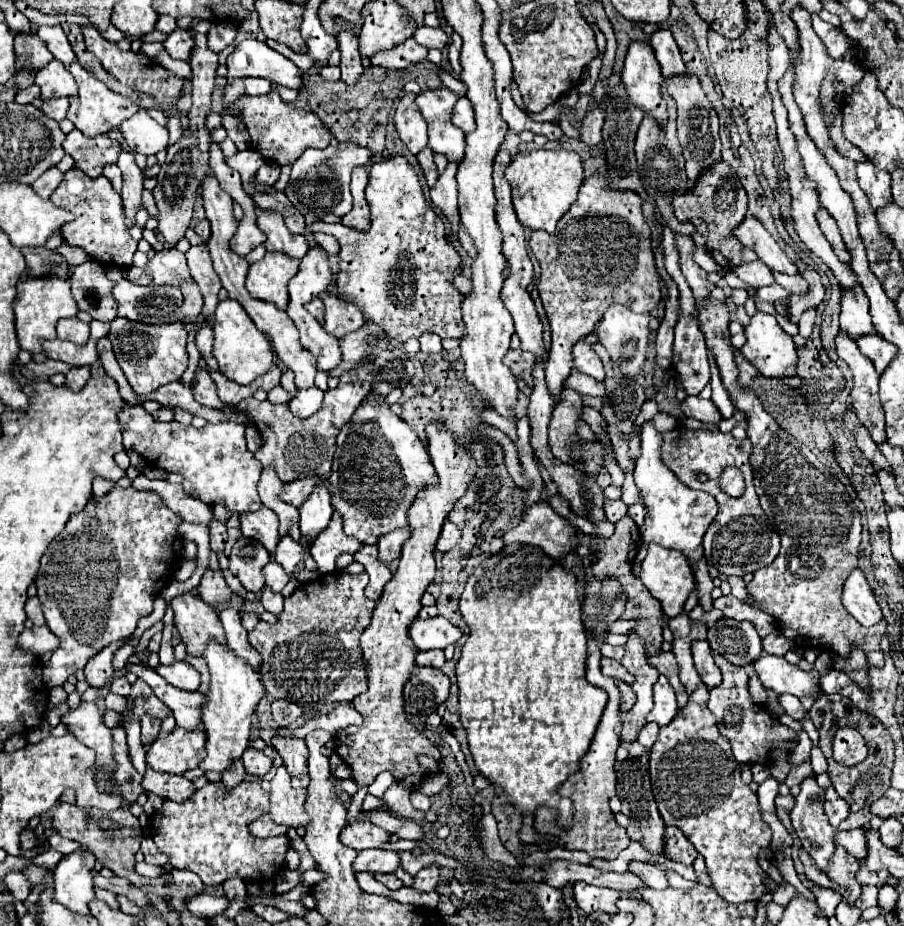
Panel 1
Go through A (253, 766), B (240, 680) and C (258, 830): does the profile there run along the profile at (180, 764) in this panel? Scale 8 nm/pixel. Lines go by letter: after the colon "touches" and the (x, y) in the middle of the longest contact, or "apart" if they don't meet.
A: apart
B: touches (204, 747)
C: apart

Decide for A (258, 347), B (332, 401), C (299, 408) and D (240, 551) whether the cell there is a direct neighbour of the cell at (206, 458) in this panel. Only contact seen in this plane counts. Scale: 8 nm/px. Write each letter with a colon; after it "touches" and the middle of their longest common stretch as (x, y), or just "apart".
A: apart
B: touches (258, 460)
C: apart
D: apart

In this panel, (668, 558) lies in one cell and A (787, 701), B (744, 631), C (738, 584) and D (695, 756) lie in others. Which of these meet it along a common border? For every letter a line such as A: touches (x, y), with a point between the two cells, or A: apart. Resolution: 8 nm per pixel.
A: apart
B: apart
C: apart
D: touches (675, 616)

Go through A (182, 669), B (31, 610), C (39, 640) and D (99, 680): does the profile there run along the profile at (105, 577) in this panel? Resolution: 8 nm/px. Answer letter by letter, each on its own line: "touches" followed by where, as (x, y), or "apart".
A: apart
B: touches (41, 608)
C: touches (54, 635)
D: touches (101, 651)

